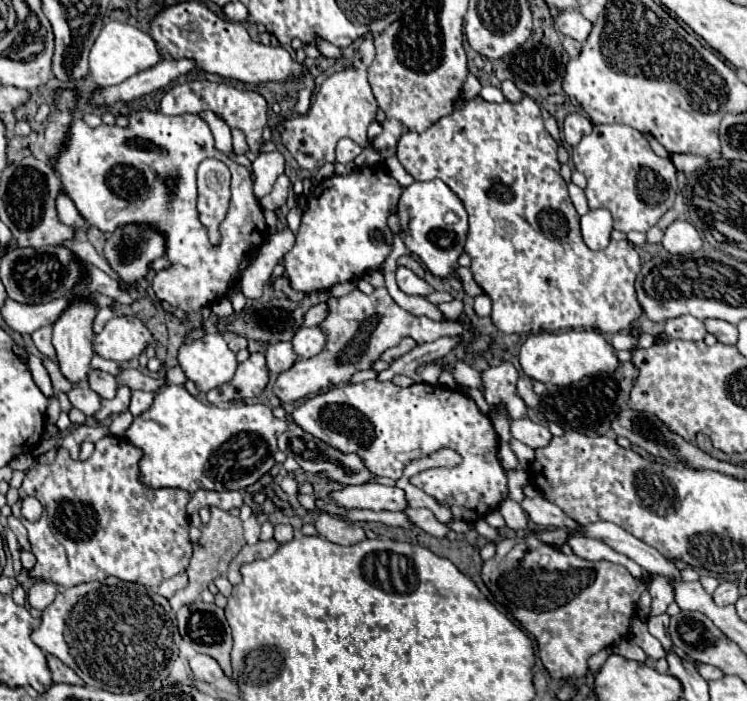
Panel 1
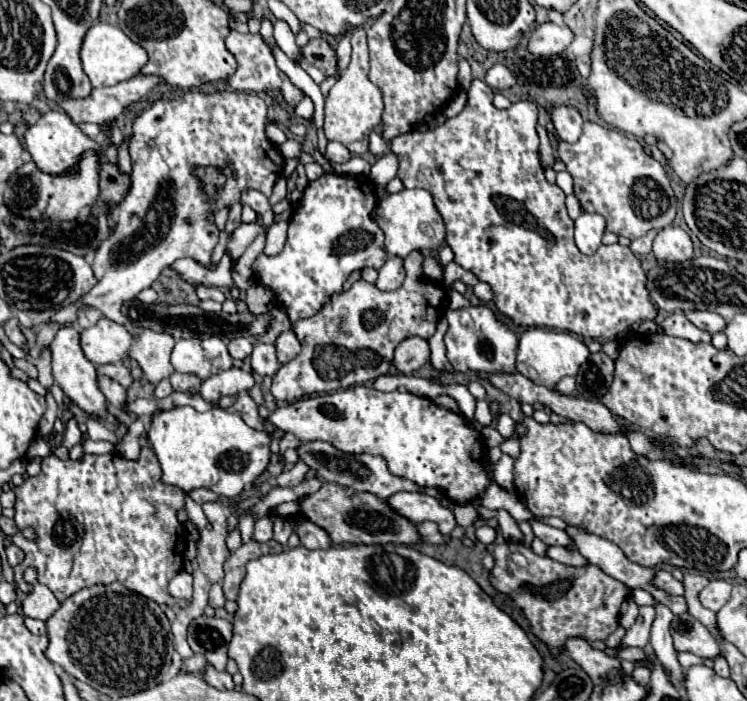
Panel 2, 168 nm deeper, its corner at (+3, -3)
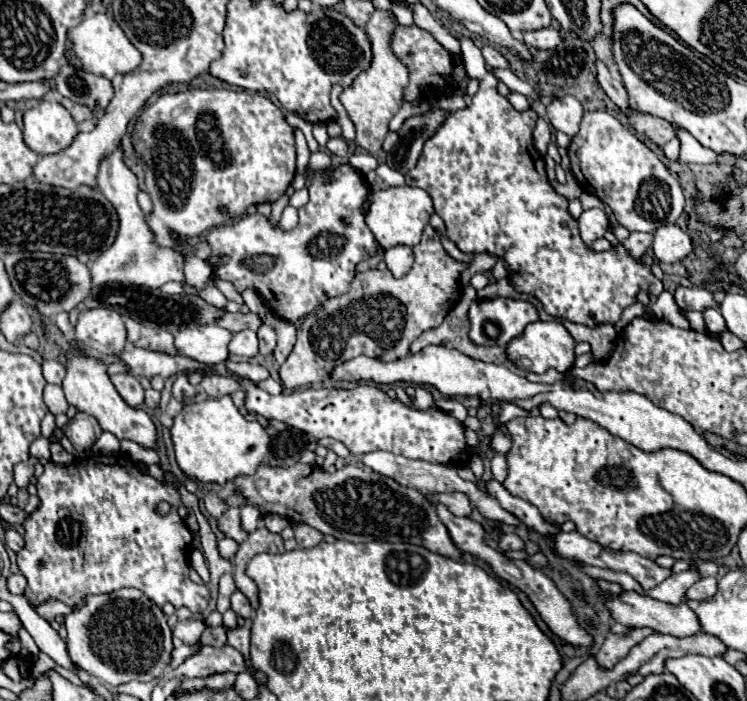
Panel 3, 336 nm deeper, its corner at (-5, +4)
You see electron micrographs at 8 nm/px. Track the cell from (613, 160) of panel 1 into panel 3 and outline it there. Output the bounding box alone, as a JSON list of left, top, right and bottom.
[568,111,684,233]

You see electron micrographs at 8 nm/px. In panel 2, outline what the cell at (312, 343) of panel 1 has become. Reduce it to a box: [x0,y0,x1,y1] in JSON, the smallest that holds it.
[276,330,300,364]

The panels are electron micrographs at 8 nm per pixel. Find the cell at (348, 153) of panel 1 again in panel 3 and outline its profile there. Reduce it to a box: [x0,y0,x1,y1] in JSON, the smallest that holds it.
[326,137,348,157]

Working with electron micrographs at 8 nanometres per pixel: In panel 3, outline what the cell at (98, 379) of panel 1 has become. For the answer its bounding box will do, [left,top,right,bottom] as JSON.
[110,373,144,407]

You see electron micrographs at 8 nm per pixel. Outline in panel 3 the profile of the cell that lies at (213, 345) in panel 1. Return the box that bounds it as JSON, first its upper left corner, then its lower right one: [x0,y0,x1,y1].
[176,325,232,365]

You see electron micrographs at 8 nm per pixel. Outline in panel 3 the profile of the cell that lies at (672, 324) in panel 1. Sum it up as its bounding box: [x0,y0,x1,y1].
[704,309,726,333]

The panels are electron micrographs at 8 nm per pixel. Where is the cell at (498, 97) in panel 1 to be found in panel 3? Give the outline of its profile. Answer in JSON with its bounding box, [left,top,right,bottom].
[506,91,530,111]

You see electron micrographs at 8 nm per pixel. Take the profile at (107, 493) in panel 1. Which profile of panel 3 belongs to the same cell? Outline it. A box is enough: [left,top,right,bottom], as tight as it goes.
[18,453,210,615]

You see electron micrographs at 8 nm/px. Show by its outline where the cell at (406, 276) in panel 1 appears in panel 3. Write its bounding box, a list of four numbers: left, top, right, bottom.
[384,245,414,279]

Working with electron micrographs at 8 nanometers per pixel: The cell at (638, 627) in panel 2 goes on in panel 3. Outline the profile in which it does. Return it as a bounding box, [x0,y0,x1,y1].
[596,627,654,667]

